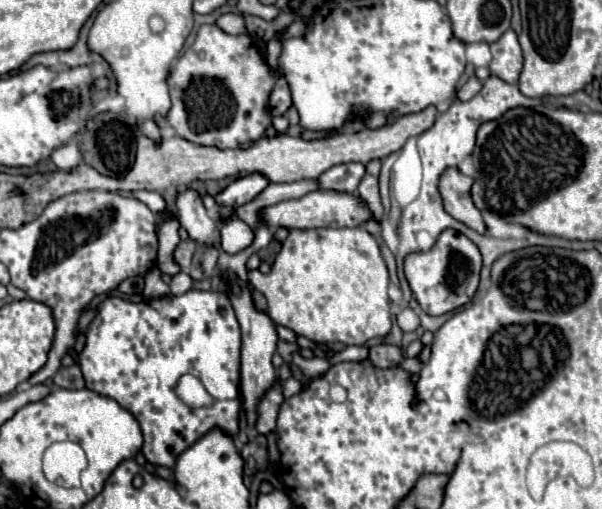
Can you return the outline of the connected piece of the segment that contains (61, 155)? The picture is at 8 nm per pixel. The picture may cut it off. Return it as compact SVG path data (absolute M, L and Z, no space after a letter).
M68 143L52 153L52 163L62 171L72 171L82 163L82 149L76 143Z

